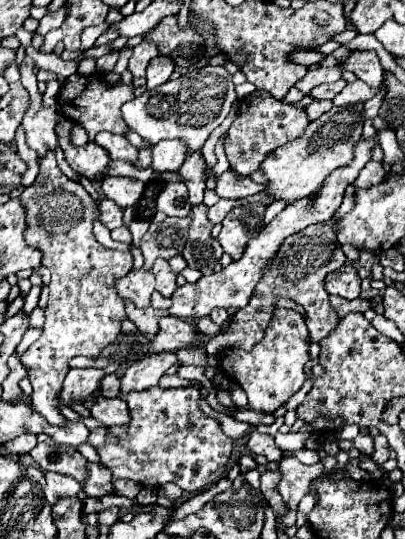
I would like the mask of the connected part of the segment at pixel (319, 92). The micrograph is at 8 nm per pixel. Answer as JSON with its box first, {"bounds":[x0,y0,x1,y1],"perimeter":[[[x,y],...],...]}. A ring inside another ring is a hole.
{"bounds":[309,80,345,100],"perimeter":[[[337,80],[335,84],[321,84],[309,92],[313,100],[325,100],[325,98],[335,98],[345,86],[345,80]]]}

